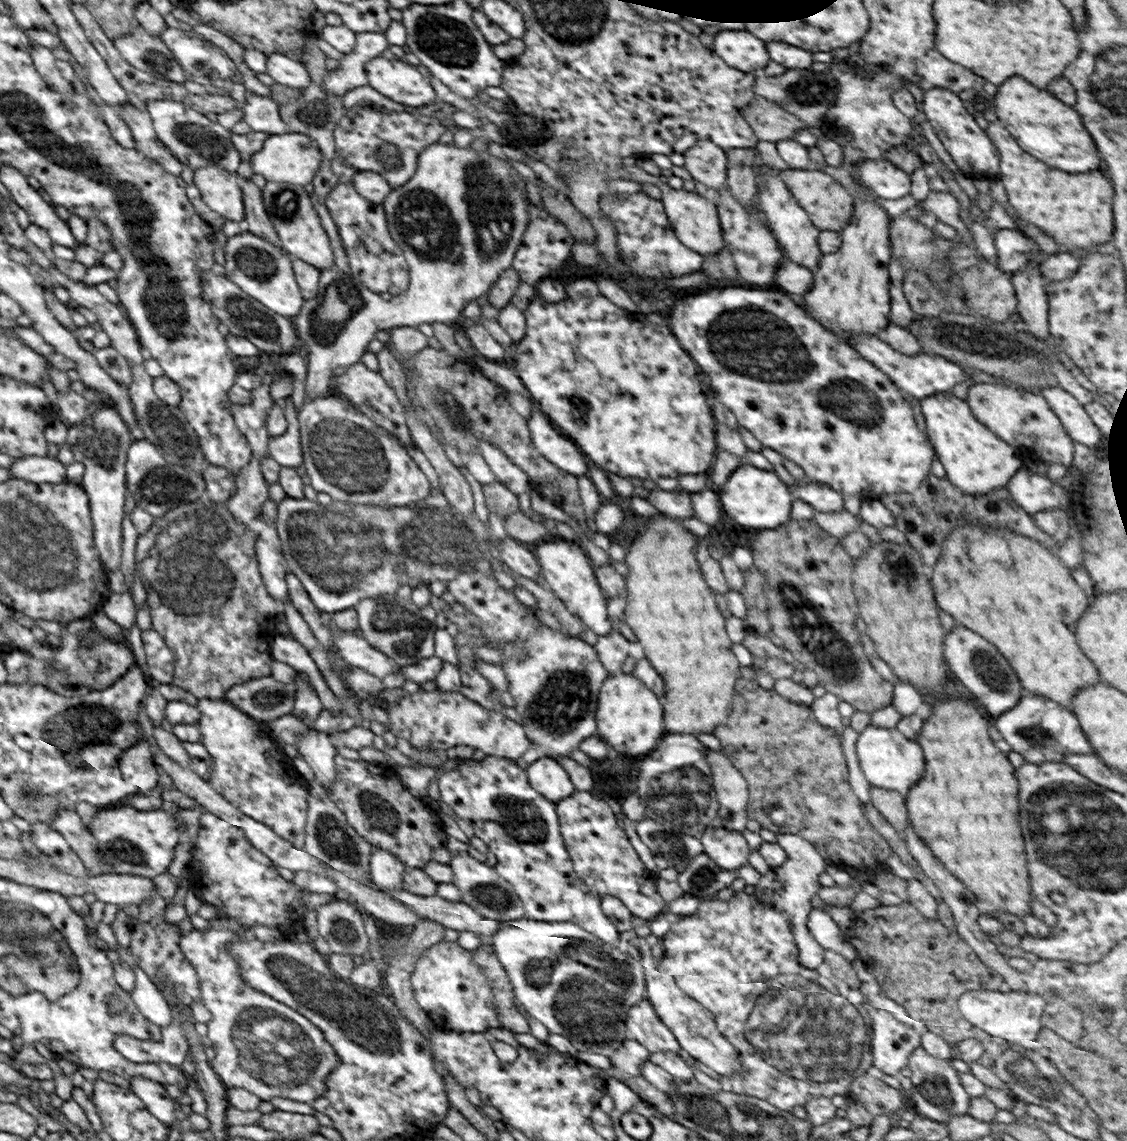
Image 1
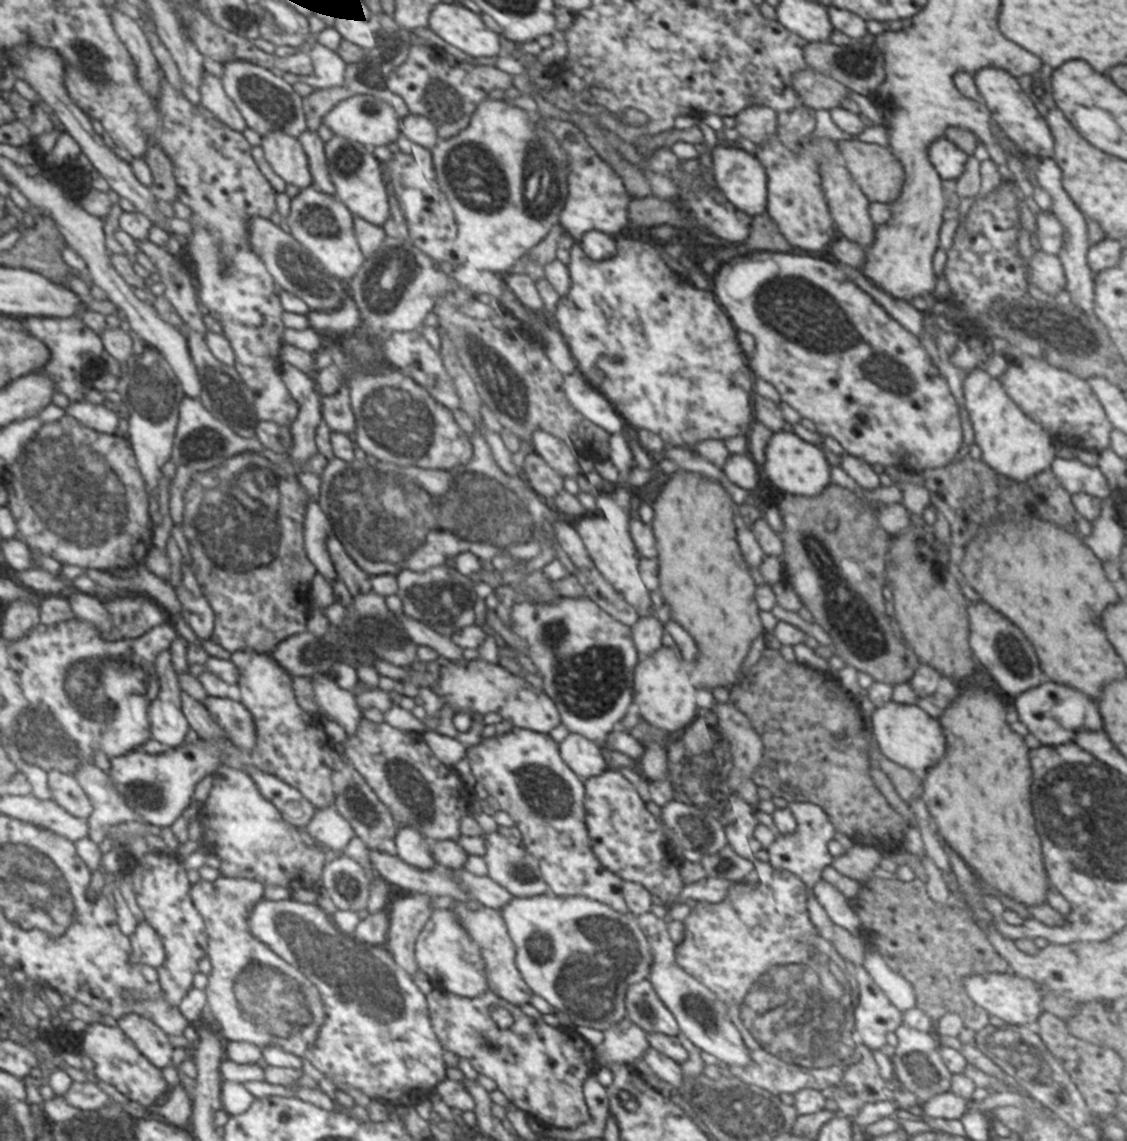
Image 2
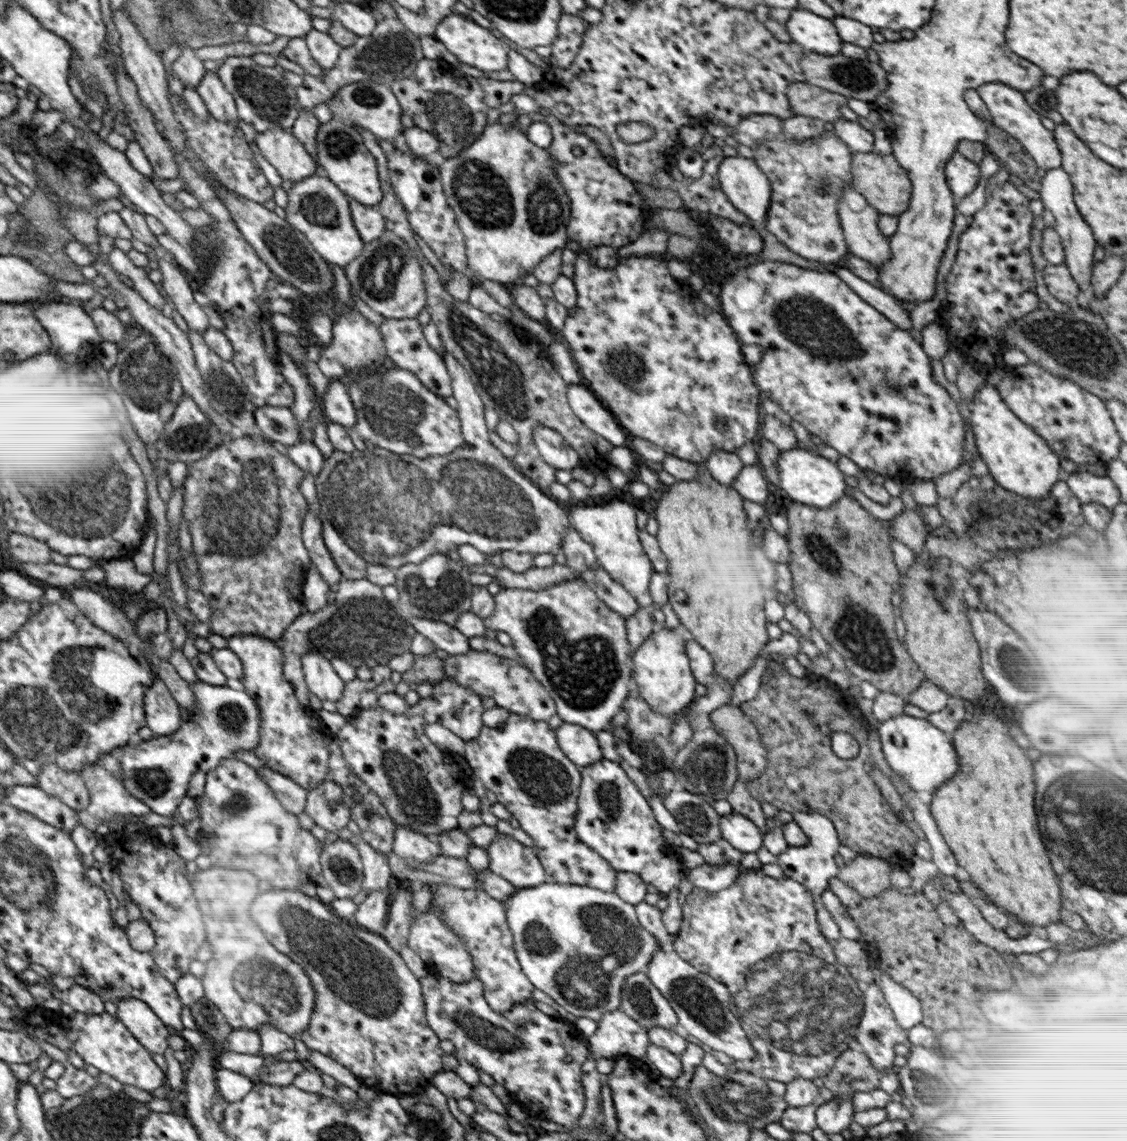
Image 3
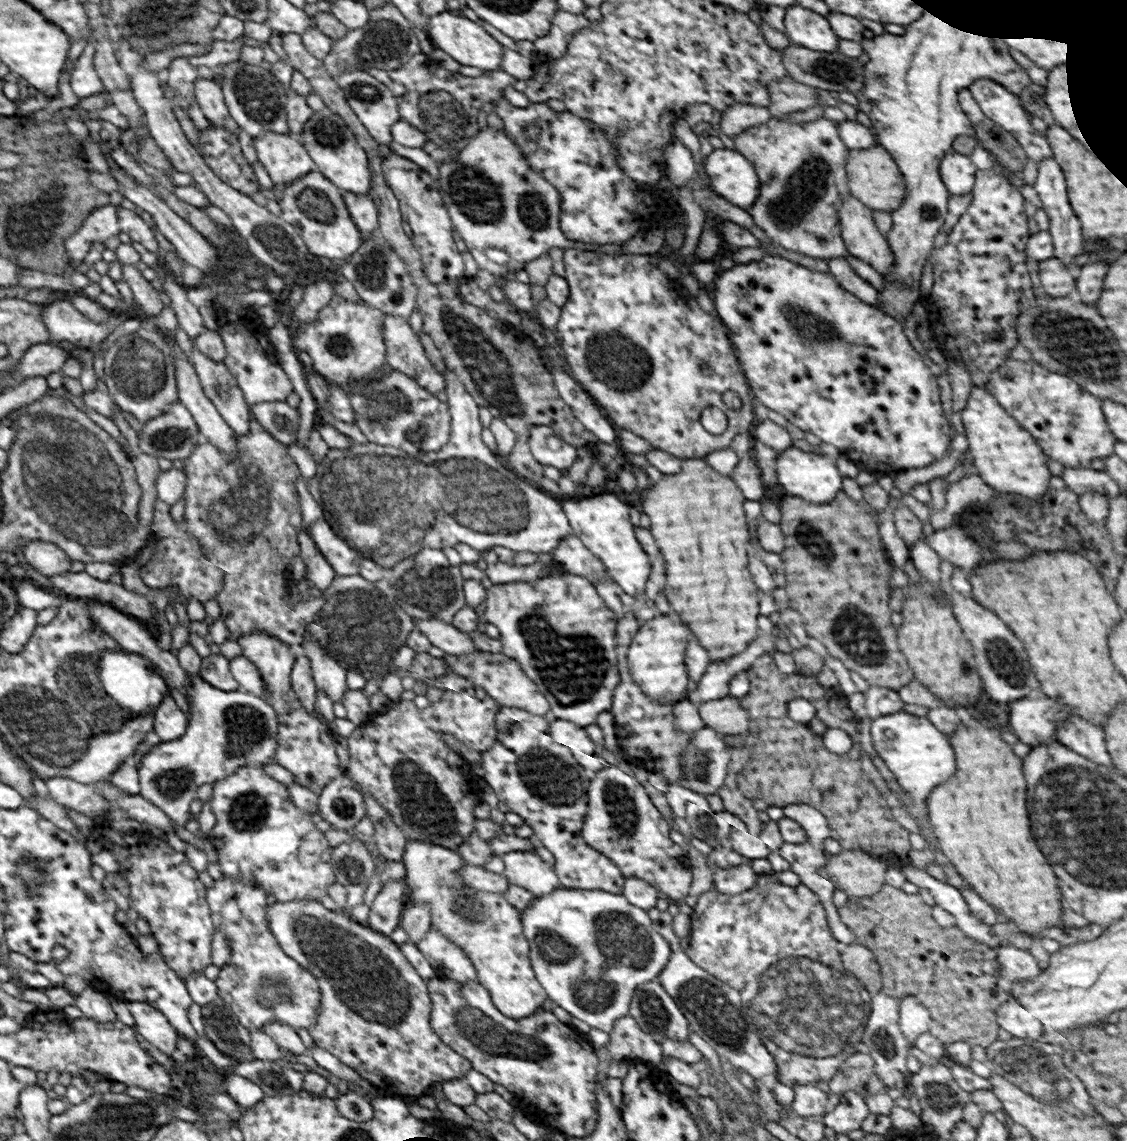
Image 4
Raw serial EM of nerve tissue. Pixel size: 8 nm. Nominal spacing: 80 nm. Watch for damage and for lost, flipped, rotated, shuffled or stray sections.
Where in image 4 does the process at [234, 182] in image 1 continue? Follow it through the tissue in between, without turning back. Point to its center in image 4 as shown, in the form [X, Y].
[286, 160]

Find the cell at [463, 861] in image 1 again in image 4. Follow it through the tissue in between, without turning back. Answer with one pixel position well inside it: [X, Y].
[527, 870]

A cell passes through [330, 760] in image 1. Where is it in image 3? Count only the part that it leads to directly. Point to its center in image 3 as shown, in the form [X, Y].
[324, 683]

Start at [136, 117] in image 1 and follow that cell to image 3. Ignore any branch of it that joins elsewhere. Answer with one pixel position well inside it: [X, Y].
[222, 107]

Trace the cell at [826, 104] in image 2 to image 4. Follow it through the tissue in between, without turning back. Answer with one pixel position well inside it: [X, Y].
[787, 96]

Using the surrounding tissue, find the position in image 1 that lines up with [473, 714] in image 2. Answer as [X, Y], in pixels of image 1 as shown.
[443, 744]

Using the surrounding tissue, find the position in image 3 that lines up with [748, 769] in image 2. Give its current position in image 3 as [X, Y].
[754, 781]

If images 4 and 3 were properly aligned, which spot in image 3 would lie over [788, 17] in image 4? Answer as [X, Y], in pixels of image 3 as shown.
[797, 22]

